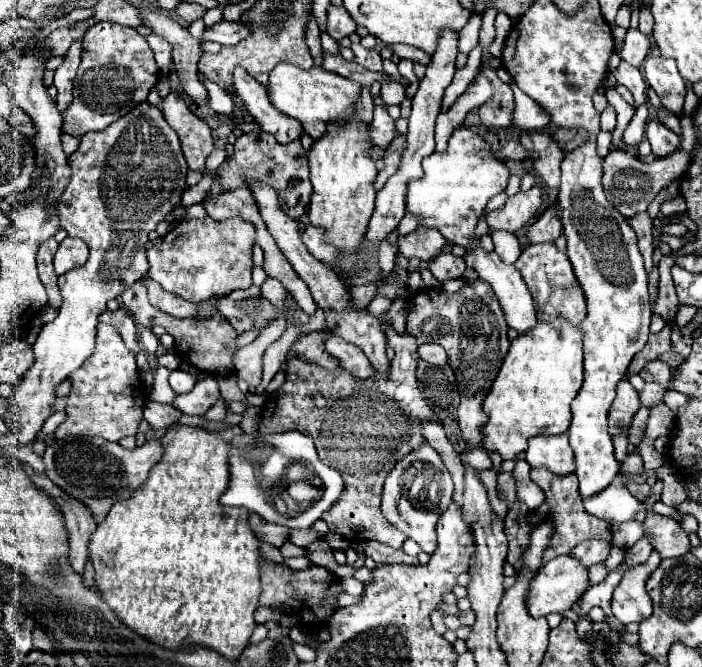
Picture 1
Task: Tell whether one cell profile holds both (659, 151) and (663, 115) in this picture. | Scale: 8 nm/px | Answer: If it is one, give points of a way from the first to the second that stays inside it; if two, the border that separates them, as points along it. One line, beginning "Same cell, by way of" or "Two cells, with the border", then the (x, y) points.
Two cells, with the border (657, 117), (664, 125), (666, 125), (668, 129), (670, 129), (670, 131), (673, 131), (676, 135), (678, 135), (679, 138), (681, 138)

